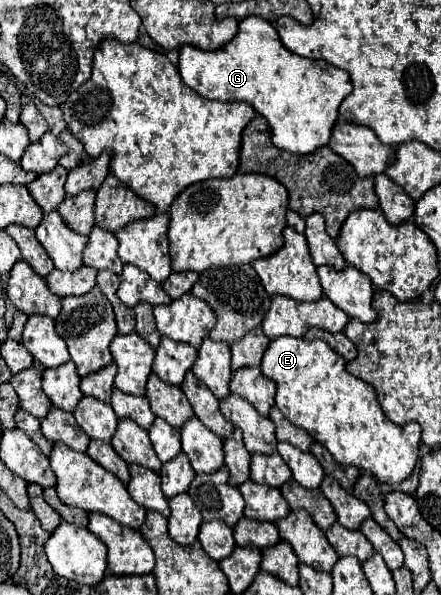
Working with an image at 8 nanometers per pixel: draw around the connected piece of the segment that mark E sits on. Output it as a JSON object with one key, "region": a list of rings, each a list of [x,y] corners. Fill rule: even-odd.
{"region":[[[279,336],[271,340],[269,348],[265,350],[261,372],[275,380],[277,394],[275,406],[289,418],[291,424],[307,430],[319,444],[323,444],[331,456],[343,466],[357,466],[359,470],[371,470],[375,476],[385,484],[399,484],[403,482],[415,468],[419,456],[419,442],[421,442],[421,426],[417,422],[409,422],[405,426],[397,426],[387,420],[381,412],[381,406],[375,398],[373,386],[363,382],[361,378],[351,376],[345,370],[345,360],[327,346],[323,340],[303,340],[291,336]]]}

